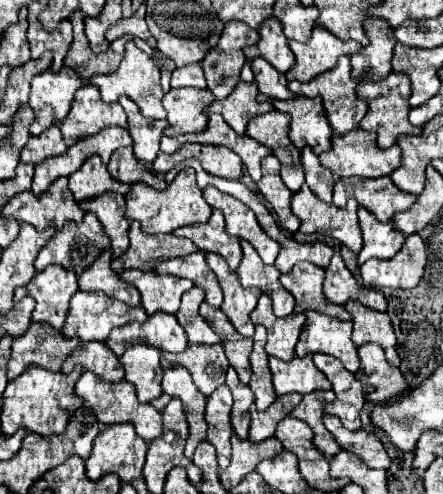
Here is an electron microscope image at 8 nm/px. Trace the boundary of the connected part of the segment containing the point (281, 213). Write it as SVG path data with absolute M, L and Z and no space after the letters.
M269 156L261 162L263 178L257 182L259 192L271 202L273 210L279 216L279 222L285 230L297 232L301 226L301 220L291 212L291 196L293 192L283 184L279 176L279 160L275 156Z

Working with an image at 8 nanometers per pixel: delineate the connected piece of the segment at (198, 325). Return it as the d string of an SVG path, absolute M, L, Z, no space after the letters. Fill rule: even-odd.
M191 288L183 294L181 308L177 310L177 320L187 332L189 344L219 344L221 338L213 332L207 320L199 314L199 304L205 300L205 292L201 288Z

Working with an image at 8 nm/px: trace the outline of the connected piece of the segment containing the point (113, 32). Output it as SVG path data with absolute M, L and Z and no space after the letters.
M143 4L139 6L139 10L137 10L131 18L121 18L121 22L115 22L115 24L107 30L105 38L107 38L109 42L113 42L113 40L117 40L117 38L121 38L121 36L125 36L125 34L129 34L129 36L139 36L139 38L145 40L151 48L155 48L155 38L151 36L149 28L147 28L147 22L145 22L145 6L143 6Z

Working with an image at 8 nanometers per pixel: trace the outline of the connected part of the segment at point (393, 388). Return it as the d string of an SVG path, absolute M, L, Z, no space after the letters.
M363 344L359 346L359 358L361 358L361 370L359 378L365 384L373 386L373 392L367 394L367 400L371 402L387 402L391 398L397 398L407 388L407 382L399 368L391 366L385 360L385 352L377 344Z

